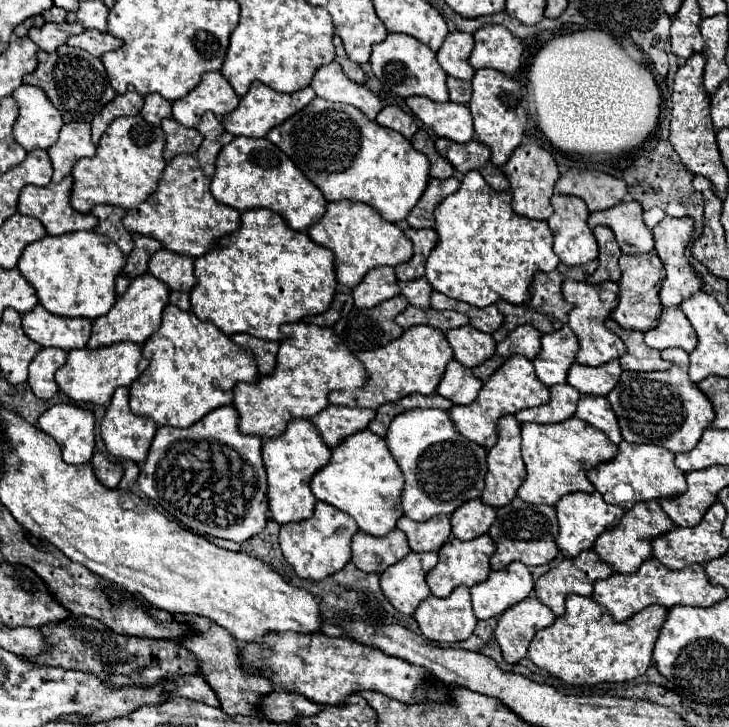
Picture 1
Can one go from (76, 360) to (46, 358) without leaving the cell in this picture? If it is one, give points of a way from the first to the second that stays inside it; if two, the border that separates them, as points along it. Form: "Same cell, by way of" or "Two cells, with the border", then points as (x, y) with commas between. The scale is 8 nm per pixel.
Two cells, with the border (60, 391), (59, 386), (55, 381), (54, 374), (55, 371), (59, 369), (59, 367), (62, 367), (65, 364), (65, 361), (67, 360), (67, 352)

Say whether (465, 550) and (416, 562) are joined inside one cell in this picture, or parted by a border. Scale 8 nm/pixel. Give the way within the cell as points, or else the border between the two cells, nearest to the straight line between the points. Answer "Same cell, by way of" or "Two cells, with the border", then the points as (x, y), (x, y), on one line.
Two cells, with the border (432, 594), (427, 585), (426, 578), (430, 568), (435, 568), (435, 565), (438, 563), (438, 552)

